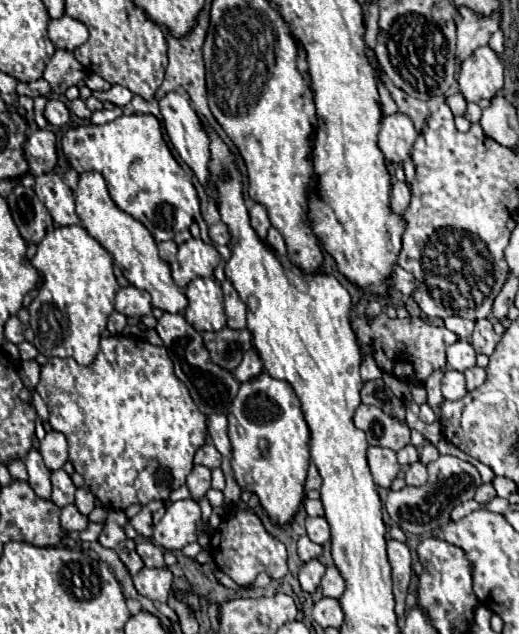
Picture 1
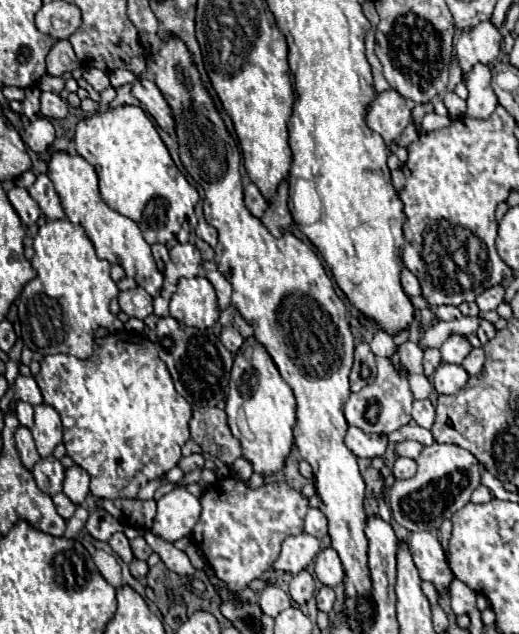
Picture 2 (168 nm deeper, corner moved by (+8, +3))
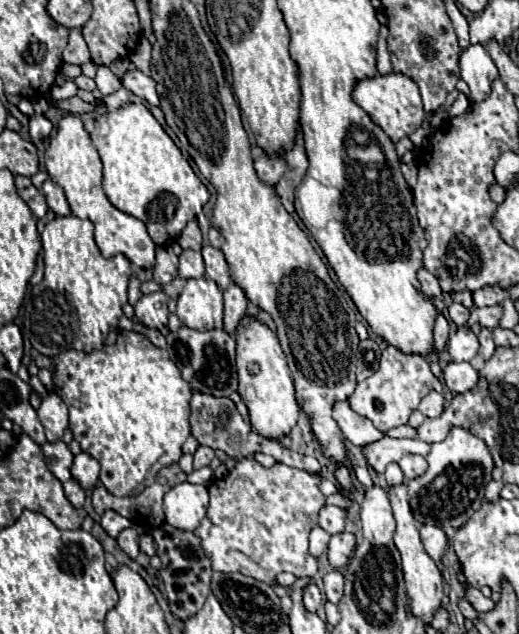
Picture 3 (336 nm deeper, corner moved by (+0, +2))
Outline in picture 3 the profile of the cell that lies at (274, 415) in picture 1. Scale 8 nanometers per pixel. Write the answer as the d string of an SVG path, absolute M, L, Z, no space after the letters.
M246 316L236 332L236 366L240 388L238 394L242 396L244 404L250 410L250 424L252 428L266 436L266 438L282 438L290 434L298 420L298 402L294 396L294 384L290 376L290 368L286 364L286 356L280 348L276 332L272 332L266 324L256 320L254 316Z

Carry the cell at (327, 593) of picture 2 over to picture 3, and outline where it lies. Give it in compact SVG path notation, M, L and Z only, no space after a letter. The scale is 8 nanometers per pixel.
M332 570L324 576L324 592L326 592L326 598L336 604L340 598L342 598L342 592L344 592L344 576L340 570Z

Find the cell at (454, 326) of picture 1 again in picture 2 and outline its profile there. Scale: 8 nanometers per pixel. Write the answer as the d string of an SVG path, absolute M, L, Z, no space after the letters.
M442 305L436 309L436 317L440 321L452 321L452 319L458 319L462 317L462 313L458 311L458 307L450 307L450 305Z

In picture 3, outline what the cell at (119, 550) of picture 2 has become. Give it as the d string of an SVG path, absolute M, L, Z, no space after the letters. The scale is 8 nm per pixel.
M126 528L126 530L122 530L120 534L118 534L118 544L120 544L120 548L130 556L130 558L136 558L138 556L138 552L140 552L140 548L138 548L138 532L136 532L136 528Z

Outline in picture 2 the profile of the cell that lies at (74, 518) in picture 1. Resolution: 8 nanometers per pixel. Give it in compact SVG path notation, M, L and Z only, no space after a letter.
M58 493L58 495L54 495L52 497L52 501L54 501L54 505L56 505L56 511L58 511L58 515L62 517L62 519L70 519L72 517L72 513L74 513L74 509L76 509L76 505L64 495L64 493Z

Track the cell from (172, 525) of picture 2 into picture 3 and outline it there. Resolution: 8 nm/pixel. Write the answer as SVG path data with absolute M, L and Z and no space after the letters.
M180 482L164 496L166 520L180 530L196 530L208 510L208 488L204 484Z

